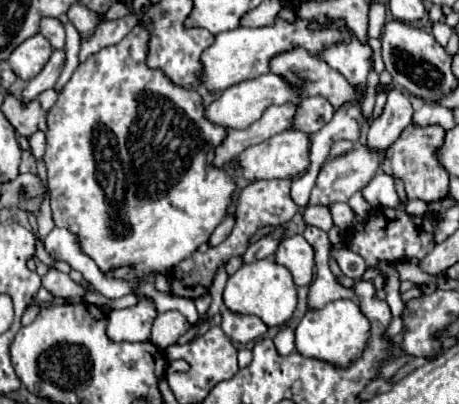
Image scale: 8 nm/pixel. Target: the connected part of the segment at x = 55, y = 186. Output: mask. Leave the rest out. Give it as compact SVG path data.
M138 23L131 34L127 34L119 44L101 48L97 54L93 54L87 62L79 64L79 68L73 72L71 80L63 86L55 106L47 114L47 150L45 150L45 164L47 164L47 184L51 194L51 210L53 210L53 222L55 226L63 226L79 236L81 248L87 256L91 256L101 272L109 278L127 280L131 276L143 278L147 272L159 272L167 274L169 268L177 266L183 258L193 254L201 244L205 244L211 236L211 232L225 220L227 208L231 206L231 196L235 192L235 170L237 162L227 162L223 166L215 166L215 148L225 140L227 130L221 126L213 126L203 116L203 98L195 90L185 90L181 86L173 86L161 70L149 70L145 66L145 50L147 50L149 34Z

